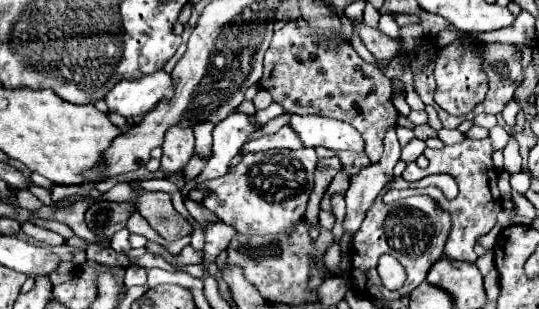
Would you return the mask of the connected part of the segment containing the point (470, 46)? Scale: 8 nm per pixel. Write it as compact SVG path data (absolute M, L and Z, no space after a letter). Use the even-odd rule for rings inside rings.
M465 34L457 38L455 42L441 46L435 58L435 80L437 80L437 92L435 102L441 106L457 106L457 110L451 110L451 114L467 114L475 108L475 104L485 100L485 94L489 90L489 82L483 70L483 42L477 36Z

